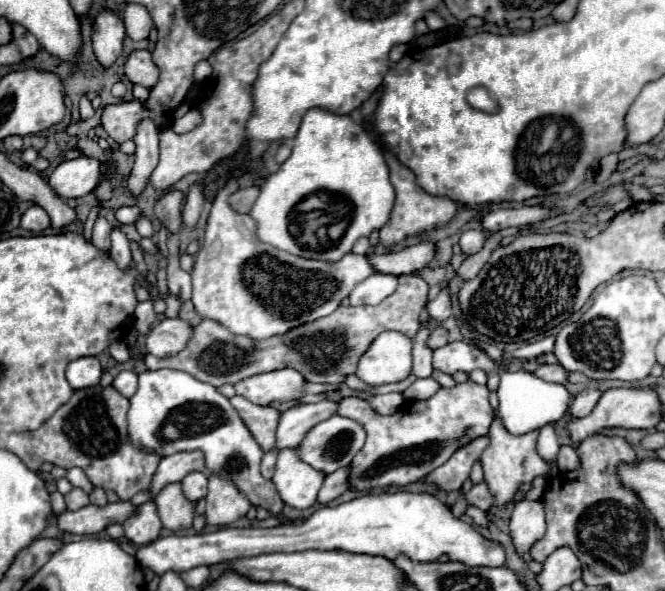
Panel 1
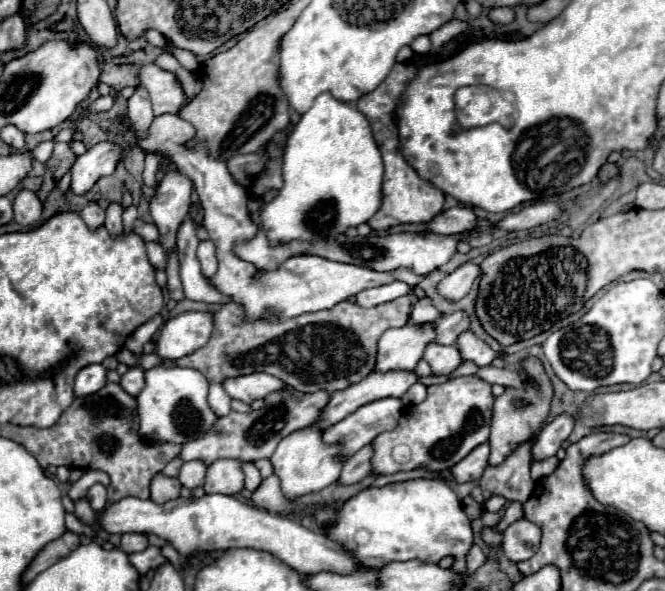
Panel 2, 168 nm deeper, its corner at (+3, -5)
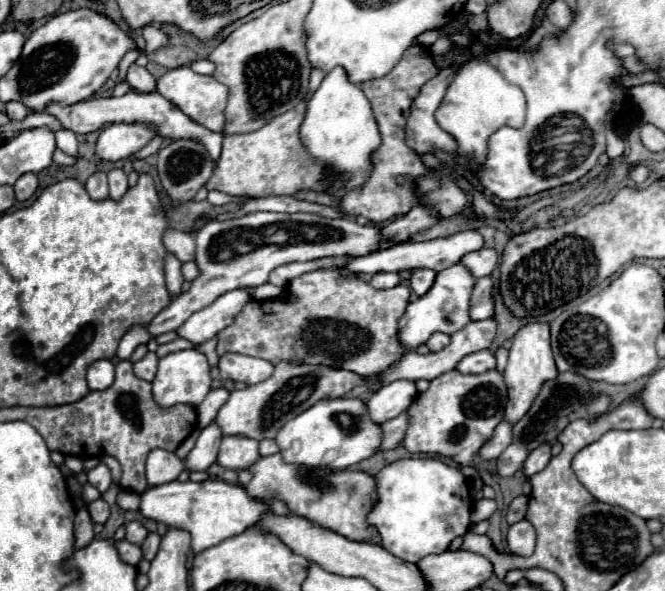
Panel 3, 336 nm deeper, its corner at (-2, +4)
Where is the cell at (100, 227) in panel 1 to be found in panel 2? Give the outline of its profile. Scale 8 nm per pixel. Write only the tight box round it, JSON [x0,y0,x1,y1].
[82,204,104,230]

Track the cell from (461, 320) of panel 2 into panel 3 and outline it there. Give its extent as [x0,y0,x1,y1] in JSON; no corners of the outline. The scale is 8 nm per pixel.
[471,277,493,319]

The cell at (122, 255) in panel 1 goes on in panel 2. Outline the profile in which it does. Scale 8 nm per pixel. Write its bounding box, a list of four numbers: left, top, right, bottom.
[106,204,122,238]

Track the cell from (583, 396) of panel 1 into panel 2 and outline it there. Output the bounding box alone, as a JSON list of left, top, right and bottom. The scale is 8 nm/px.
[532,414,574,460]

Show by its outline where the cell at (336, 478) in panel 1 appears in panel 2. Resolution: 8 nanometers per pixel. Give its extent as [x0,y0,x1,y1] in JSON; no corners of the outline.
[338,446,372,486]

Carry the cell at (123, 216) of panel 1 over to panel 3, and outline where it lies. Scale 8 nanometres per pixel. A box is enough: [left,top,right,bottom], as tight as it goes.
[163,229,195,263]

